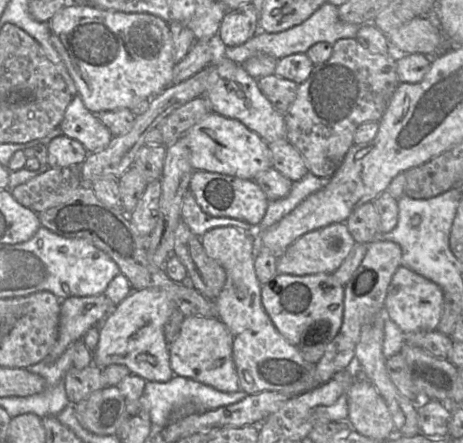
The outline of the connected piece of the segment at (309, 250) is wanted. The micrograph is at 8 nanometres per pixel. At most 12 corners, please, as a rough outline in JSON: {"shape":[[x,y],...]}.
{"shape":[[345,223],[308,232],[277,256],[278,274],[332,274],[355,245]]}

